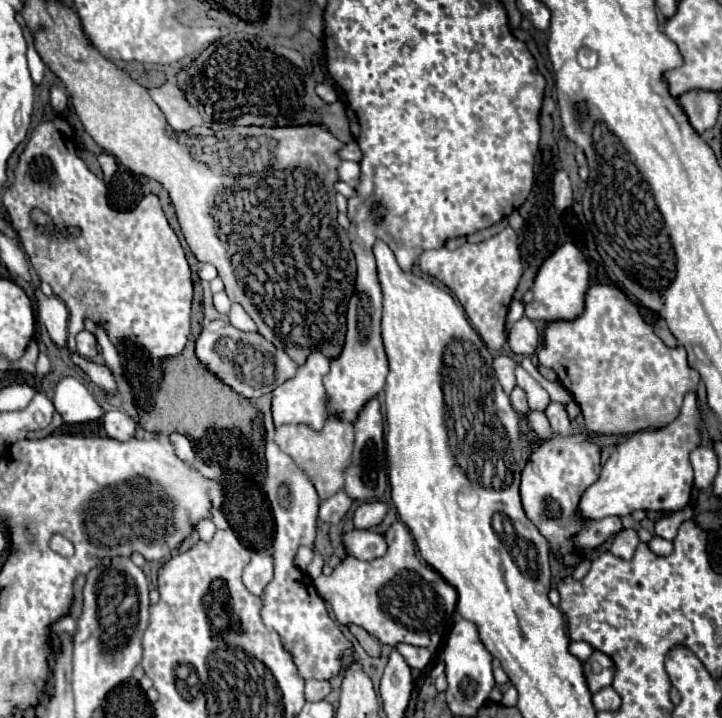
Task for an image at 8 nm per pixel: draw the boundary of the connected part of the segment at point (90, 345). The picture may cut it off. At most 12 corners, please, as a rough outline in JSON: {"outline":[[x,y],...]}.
{"outline":[[88,331],[76,335],[76,351],[94,359],[98,353],[96,337]]}

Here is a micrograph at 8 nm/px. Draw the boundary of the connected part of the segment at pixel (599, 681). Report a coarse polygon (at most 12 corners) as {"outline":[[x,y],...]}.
{"outline":[[594,651],[584,663],[592,693],[612,685],[616,665]]}

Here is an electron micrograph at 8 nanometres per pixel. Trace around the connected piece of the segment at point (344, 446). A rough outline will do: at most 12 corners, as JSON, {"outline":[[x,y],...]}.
{"outline":[[280,425],[274,441],[320,499],[344,489],[354,425]]}

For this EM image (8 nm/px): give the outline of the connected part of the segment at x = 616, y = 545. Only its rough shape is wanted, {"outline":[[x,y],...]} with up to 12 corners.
{"outline":[[634,529],[618,533],[610,553],[630,559],[640,543]]}

